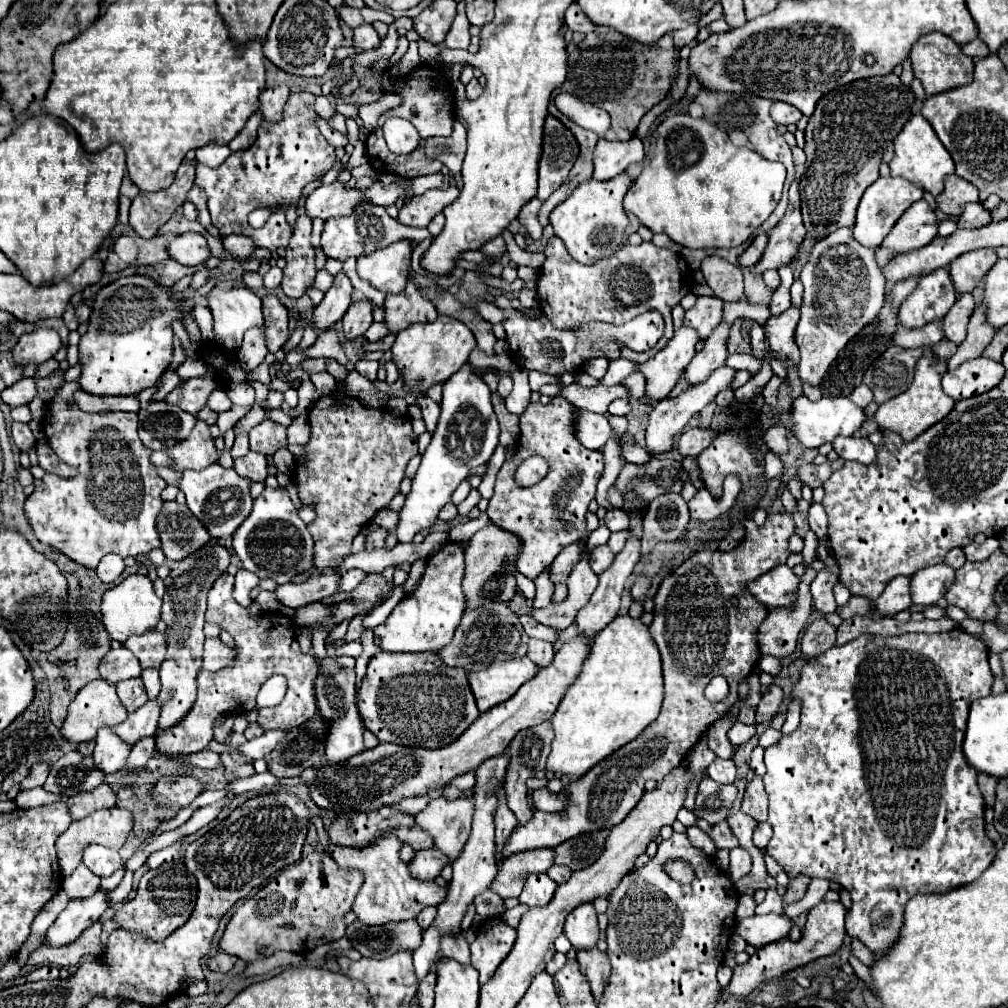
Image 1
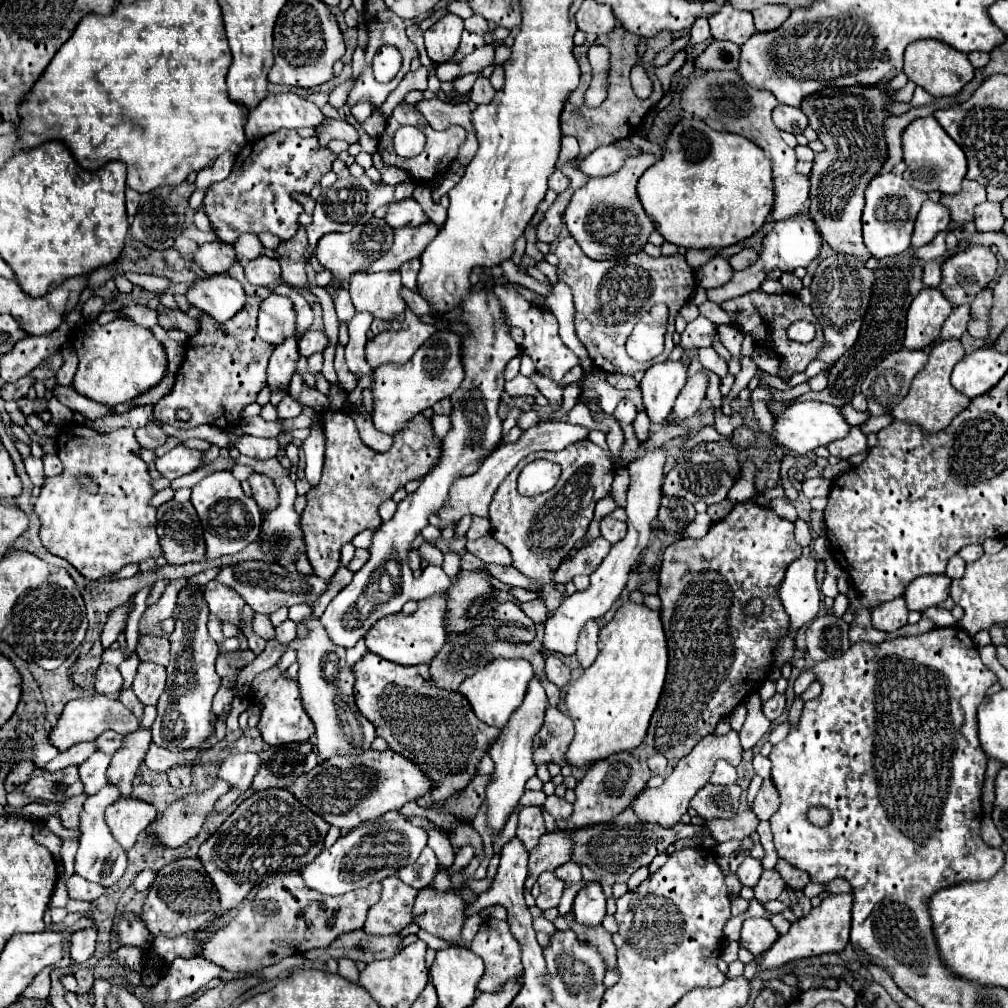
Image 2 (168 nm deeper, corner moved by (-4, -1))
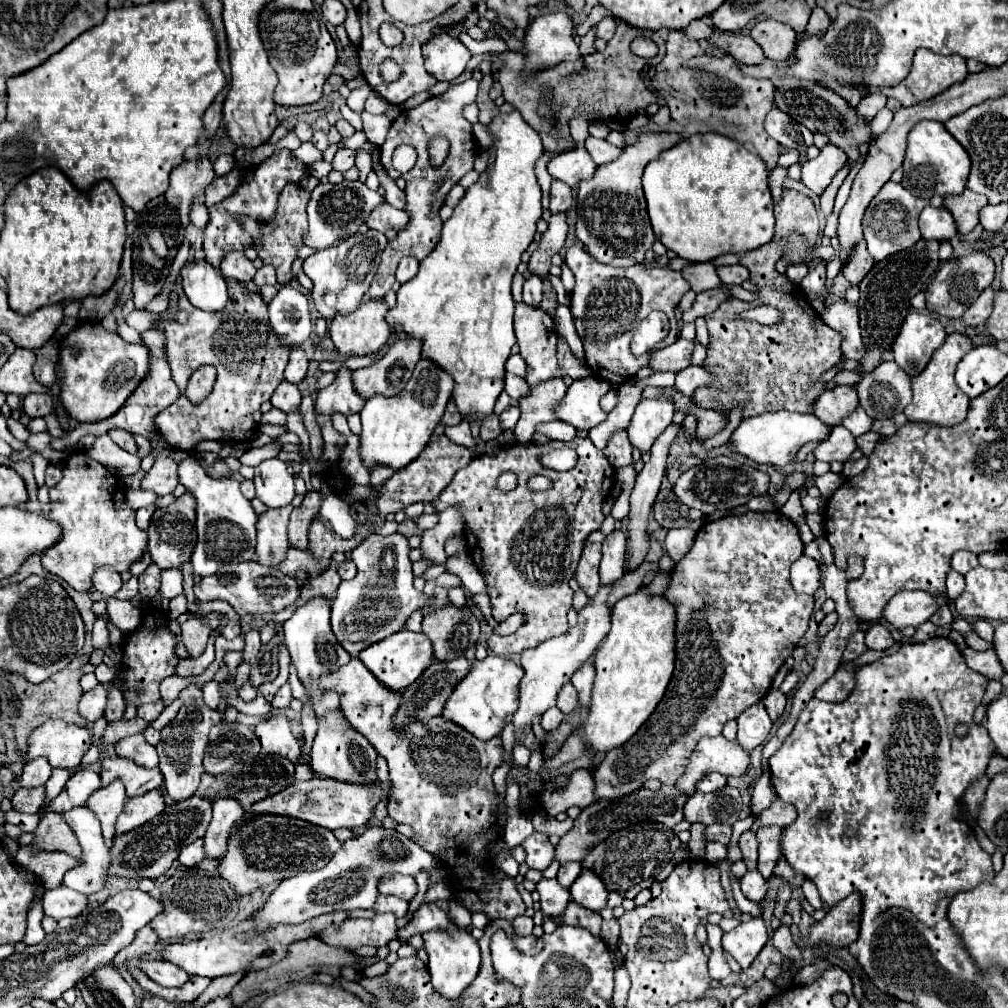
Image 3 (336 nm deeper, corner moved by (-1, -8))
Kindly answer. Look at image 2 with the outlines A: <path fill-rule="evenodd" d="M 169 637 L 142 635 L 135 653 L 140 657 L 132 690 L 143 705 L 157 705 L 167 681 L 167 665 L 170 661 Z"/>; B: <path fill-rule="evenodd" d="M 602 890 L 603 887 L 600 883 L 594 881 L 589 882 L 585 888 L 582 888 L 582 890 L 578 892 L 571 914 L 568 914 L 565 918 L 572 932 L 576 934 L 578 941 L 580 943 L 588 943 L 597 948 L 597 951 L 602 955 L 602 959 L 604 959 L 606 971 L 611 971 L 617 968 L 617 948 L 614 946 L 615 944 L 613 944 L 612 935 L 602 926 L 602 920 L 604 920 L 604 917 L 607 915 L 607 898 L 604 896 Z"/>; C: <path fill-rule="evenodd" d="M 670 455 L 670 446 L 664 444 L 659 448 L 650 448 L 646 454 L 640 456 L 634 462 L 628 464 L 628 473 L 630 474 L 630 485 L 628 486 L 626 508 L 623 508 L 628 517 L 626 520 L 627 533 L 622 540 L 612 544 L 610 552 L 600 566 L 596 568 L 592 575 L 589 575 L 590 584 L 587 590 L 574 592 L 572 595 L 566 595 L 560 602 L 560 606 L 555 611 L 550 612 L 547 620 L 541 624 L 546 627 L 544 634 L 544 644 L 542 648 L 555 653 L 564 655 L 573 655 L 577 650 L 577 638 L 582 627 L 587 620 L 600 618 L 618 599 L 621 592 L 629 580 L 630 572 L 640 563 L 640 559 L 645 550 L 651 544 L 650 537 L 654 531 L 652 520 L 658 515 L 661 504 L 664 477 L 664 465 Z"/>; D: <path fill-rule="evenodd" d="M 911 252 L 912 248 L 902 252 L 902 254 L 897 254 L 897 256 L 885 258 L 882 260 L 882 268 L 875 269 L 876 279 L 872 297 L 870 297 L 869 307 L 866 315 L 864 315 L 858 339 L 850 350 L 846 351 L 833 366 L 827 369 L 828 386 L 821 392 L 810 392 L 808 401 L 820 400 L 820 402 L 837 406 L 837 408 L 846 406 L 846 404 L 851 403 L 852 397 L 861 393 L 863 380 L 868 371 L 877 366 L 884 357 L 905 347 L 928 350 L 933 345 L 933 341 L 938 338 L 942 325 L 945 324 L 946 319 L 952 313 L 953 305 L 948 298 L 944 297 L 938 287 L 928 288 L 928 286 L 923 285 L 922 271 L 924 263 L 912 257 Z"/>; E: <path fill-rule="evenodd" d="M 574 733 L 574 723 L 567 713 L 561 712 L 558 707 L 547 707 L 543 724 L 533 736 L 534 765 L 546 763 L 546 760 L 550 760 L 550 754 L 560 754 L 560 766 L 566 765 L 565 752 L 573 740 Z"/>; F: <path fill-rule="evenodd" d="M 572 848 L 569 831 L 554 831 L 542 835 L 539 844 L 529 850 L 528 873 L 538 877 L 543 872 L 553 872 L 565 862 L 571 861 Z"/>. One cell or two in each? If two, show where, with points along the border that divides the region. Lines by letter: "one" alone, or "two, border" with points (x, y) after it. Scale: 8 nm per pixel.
A: two, border (141, 661), (156, 661), (166, 667)
B: two, border (571, 912), (573, 917), (583, 925), (588, 927), (601, 925)
C: one
D: two, border (923, 285), (911, 299), (906, 312), (903, 335), (903, 344), (905, 346)
E: one
F: one

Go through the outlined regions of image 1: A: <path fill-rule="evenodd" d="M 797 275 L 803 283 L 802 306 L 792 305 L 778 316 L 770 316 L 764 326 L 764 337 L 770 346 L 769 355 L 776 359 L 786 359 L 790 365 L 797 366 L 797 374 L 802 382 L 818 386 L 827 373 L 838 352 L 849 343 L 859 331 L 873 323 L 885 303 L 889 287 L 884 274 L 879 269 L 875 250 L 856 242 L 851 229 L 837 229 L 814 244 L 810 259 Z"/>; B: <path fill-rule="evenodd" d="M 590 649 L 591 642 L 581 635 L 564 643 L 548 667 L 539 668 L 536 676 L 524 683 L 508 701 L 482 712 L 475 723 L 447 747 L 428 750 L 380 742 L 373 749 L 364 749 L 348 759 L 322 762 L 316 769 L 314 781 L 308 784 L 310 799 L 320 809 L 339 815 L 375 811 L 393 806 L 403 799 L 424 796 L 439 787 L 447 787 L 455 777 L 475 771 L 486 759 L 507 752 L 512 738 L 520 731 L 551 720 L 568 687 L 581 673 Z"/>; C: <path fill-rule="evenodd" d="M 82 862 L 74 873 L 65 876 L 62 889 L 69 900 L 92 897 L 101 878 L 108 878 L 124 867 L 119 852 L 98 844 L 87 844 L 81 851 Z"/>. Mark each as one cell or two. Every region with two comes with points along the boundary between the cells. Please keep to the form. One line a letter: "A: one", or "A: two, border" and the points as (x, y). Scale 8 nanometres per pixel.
A: two, border (800, 307), (799, 319), (794, 330), (794, 341), (799, 352), (797, 365)
B: one
C: two, border (81, 864), (91, 871), (100, 878)

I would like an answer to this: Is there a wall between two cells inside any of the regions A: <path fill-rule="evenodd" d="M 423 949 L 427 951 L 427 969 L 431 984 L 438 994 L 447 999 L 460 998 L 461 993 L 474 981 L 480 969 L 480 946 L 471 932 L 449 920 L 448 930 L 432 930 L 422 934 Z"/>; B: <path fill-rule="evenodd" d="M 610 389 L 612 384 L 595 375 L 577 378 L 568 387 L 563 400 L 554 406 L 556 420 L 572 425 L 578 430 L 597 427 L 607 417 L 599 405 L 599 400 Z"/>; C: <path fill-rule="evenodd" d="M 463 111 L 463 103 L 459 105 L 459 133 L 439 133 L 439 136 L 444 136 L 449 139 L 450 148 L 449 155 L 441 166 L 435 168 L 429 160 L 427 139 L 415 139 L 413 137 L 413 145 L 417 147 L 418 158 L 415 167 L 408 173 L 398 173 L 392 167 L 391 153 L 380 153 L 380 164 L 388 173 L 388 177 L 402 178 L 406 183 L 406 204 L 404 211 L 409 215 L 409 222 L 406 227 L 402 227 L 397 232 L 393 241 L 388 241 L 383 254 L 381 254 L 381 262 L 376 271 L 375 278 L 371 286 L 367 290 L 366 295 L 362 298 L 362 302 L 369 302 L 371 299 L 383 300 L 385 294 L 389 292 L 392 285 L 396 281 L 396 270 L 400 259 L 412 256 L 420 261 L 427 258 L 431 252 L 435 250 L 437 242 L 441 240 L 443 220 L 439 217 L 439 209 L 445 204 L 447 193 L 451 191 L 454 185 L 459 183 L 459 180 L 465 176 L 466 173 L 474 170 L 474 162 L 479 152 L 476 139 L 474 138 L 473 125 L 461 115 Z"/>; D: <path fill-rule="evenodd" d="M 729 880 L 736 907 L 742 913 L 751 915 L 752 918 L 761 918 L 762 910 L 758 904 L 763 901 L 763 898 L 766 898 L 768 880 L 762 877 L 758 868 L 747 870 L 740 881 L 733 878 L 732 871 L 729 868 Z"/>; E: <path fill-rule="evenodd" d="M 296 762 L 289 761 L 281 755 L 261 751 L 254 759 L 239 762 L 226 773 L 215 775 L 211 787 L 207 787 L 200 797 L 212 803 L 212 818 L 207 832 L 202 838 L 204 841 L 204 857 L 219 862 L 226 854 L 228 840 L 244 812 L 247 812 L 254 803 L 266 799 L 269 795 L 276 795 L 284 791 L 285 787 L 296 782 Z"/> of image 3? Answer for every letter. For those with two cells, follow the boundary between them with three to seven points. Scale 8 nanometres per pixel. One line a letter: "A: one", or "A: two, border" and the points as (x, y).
A: one
B: one
C: one
D: two, border (740, 881), (740, 890), (750, 900), (758, 903)
E: two, border (213, 803), (222, 796), (233, 798), (244, 811)

